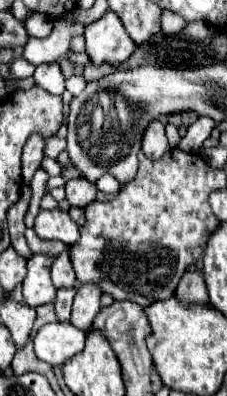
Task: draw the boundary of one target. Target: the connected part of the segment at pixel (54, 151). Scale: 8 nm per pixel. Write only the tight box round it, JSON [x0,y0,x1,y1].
[45,135,66,158]

